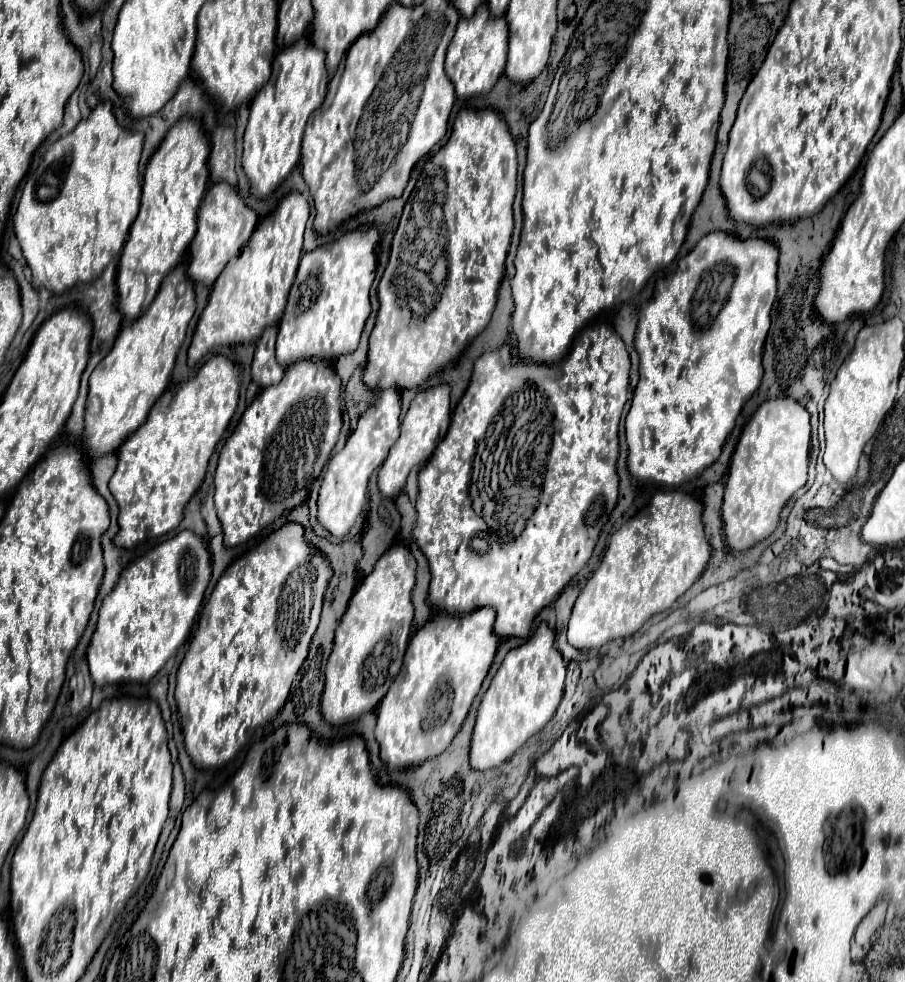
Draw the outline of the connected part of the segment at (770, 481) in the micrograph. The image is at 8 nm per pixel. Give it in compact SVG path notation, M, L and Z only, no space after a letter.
M786 396L786 398L772 398L766 400L750 418L750 422L744 426L742 436L736 444L736 450L730 460L728 480L726 480L726 492L724 492L724 508L722 508L722 520L724 520L724 536L734 552L748 550L756 542L770 536L778 524L780 510L788 502L788 498L798 492L806 484L808 474L808 456L810 456L810 414L806 408Z

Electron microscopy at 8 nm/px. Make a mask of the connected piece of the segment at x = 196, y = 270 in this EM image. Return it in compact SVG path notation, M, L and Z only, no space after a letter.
M226 182L214 184L204 200L202 208L198 210L198 232L190 244L190 280L200 282L204 286L212 286L214 280L220 276L224 266L238 256L238 252L248 242L250 234L258 224L258 214L244 204L238 194L238 188Z

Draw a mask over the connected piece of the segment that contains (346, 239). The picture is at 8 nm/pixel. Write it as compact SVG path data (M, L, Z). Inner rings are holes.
M368 226L364 230L352 230L342 234L336 242L322 244L312 252L306 252L300 260L296 280L292 284L288 304L278 328L276 340L276 358L282 366L294 364L302 358L320 358L320 360L336 360L342 354L354 352L358 340L362 336L364 324L370 316L370 286L374 282L376 272L376 250L380 244L380 232L376 226Z

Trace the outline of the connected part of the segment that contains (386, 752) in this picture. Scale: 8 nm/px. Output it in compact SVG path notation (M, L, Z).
M488 606L464 616L436 614L410 638L402 672L396 676L396 680L392 682L390 690L378 706L376 740L380 744L380 758L388 764L390 770L418 766L442 754L450 746L494 660L494 652L500 642L500 638L494 634L494 618L496 612Z

